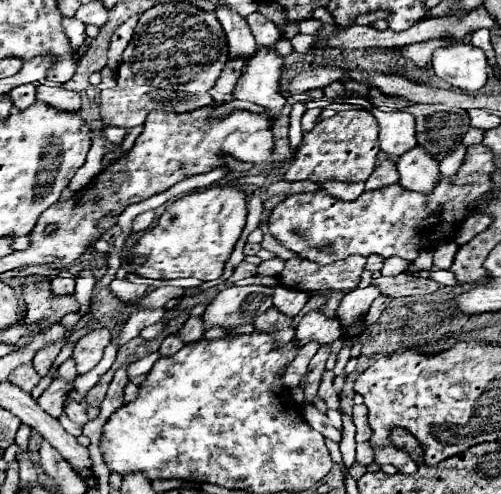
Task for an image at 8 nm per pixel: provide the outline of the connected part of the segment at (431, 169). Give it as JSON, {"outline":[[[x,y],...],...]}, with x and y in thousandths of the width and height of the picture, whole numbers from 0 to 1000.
{"outline":[[[826,298],[814,310],[806,310],[794,330],[794,350],[798,350],[798,374],[822,387],[854,391],[866,383],[874,366],[874,326],[854,314],[842,298]]]}

